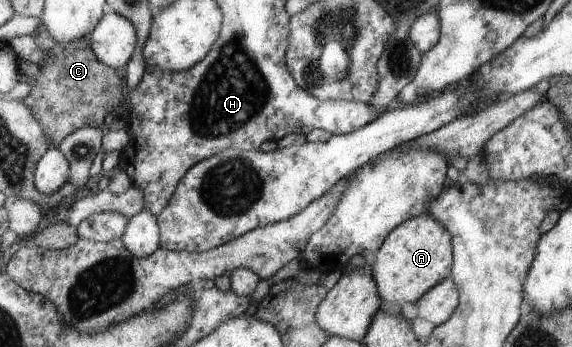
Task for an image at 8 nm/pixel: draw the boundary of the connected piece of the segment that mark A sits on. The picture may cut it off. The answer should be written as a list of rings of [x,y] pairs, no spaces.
[[[424,213],[401,223],[389,233],[376,253],[376,260],[371,265],[370,272],[377,283],[377,291],[388,303],[416,303],[422,295],[432,290],[438,283],[450,278],[453,265],[453,244],[449,230],[430,214]]]

